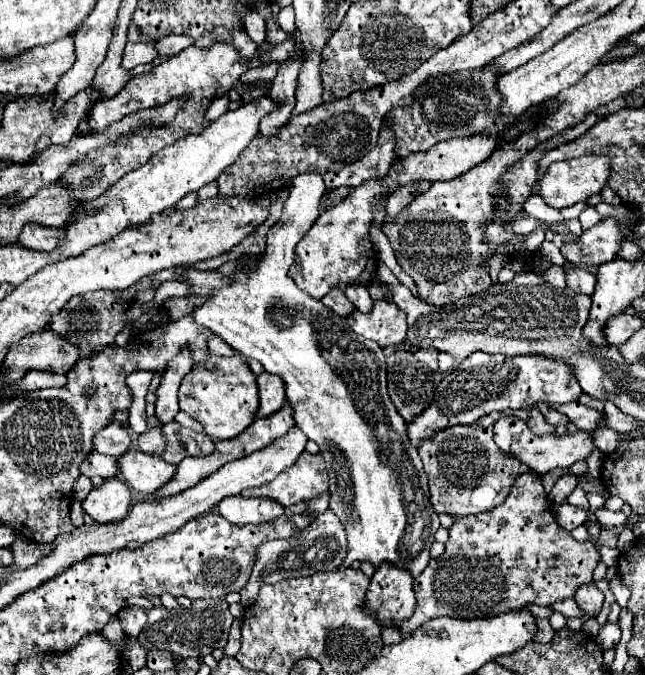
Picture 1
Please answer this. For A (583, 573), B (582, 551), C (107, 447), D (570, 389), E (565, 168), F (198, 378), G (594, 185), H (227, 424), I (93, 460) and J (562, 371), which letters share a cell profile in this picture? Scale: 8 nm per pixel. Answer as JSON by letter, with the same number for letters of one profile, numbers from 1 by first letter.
{"A":1,"B":1,"C":2,"D":3,"E":4,"F":5,"G":4,"H":5,"I":6,"J":3}

